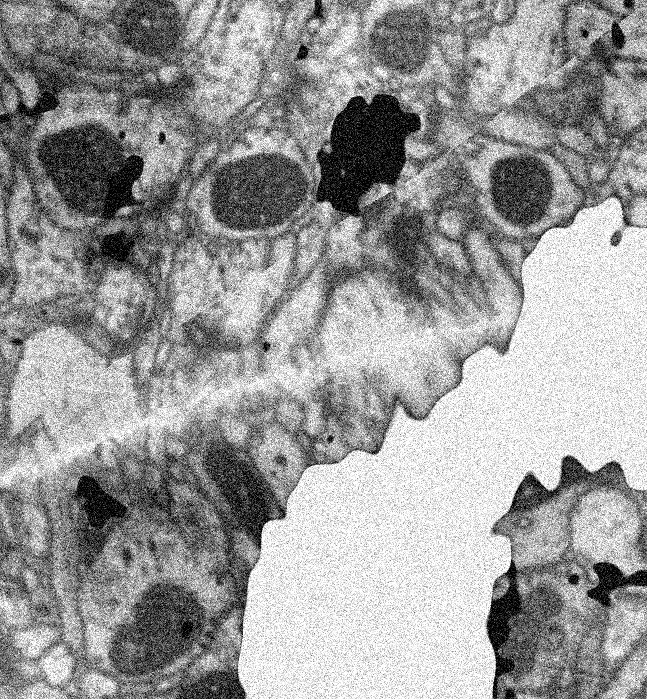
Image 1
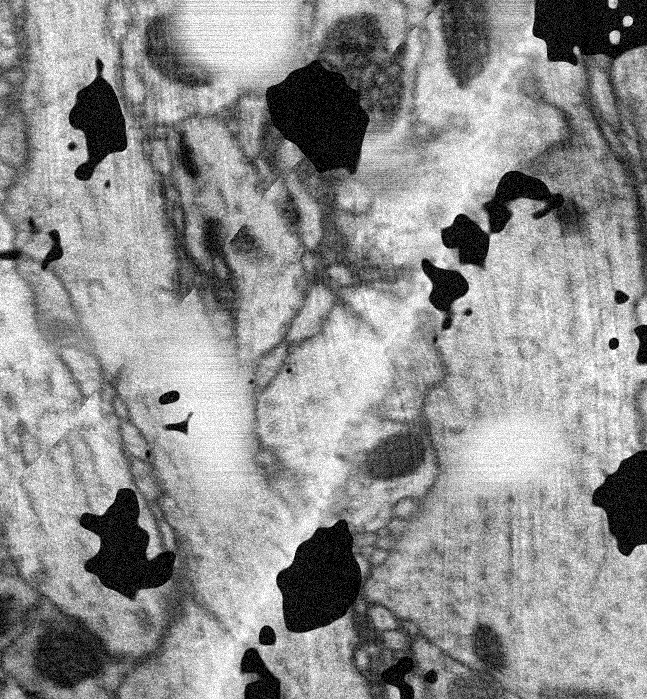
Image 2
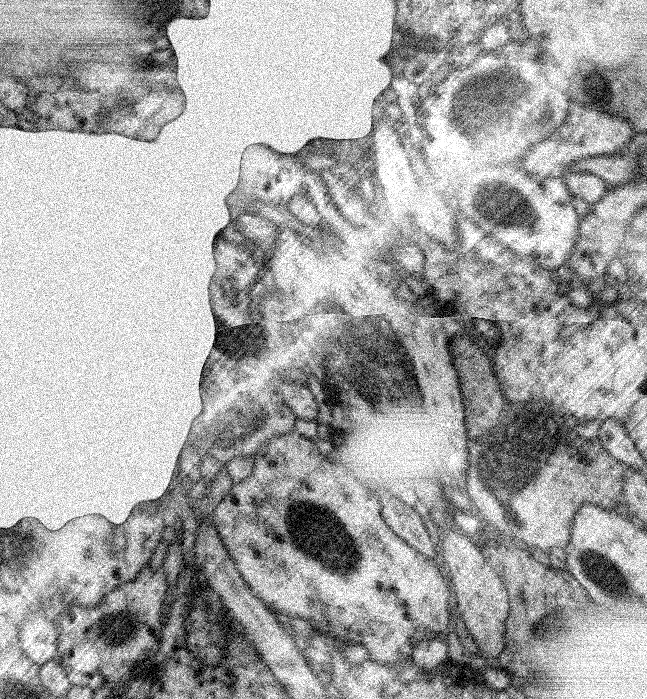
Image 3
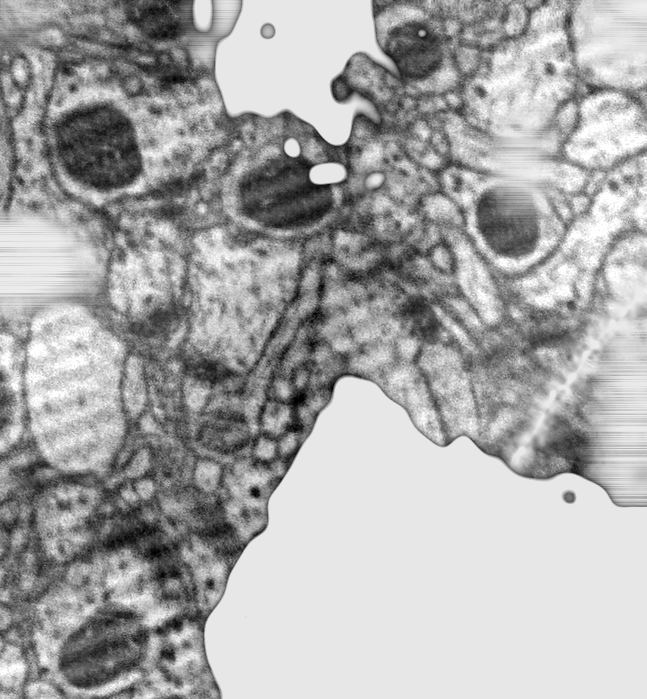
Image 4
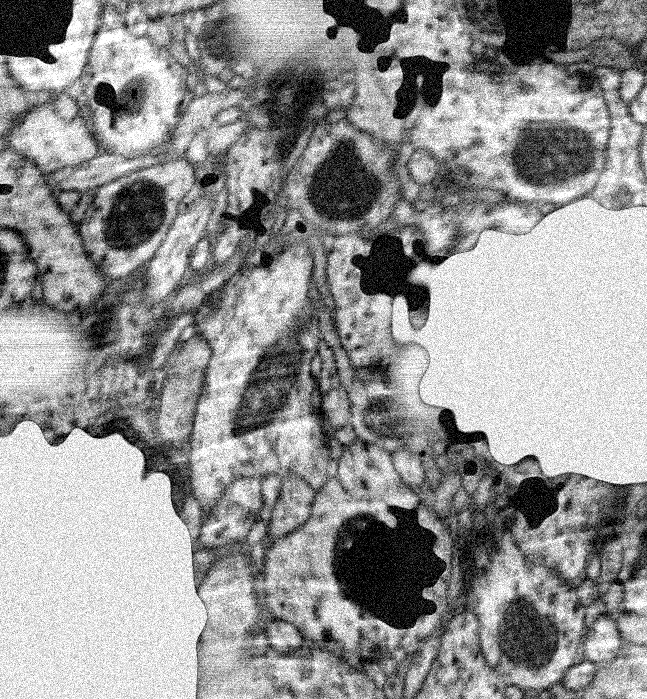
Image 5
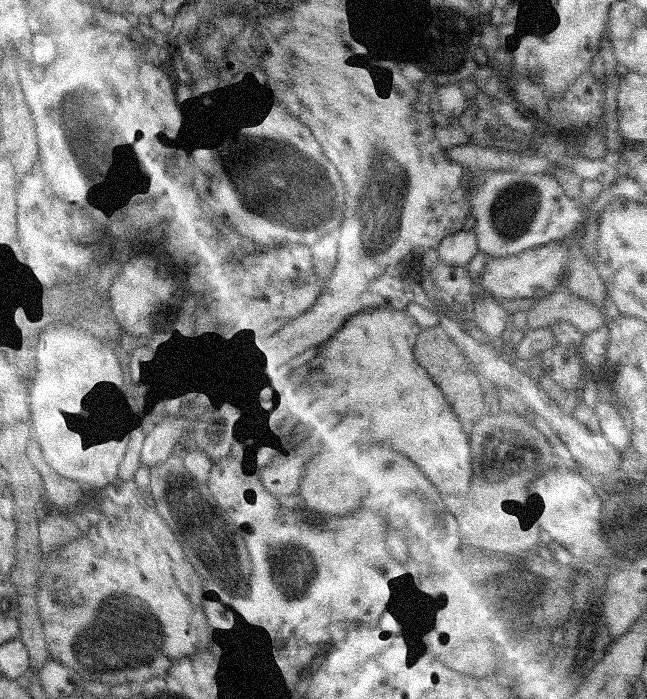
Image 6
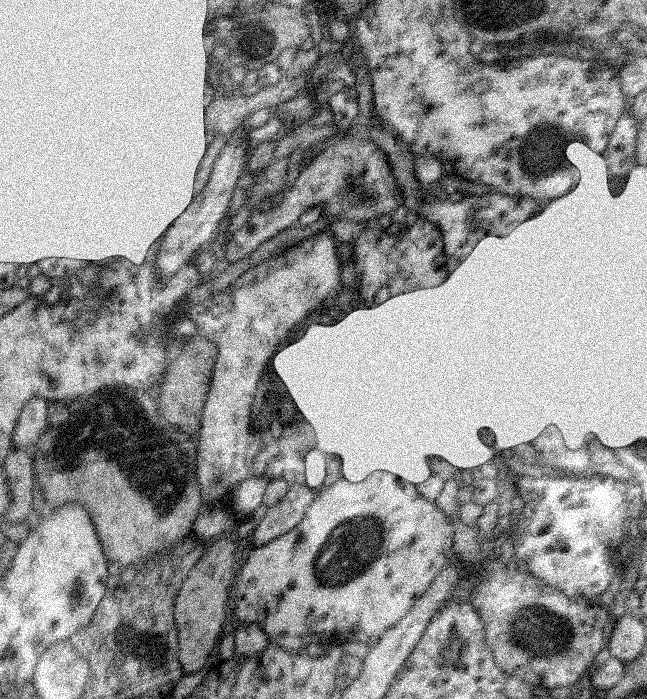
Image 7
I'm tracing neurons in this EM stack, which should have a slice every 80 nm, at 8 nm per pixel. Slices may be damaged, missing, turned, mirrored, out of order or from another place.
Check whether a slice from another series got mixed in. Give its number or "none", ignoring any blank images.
2

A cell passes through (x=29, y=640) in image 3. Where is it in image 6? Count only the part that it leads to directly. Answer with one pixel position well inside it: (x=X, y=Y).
(x=12, y=656)

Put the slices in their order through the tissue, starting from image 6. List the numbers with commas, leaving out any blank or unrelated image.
6, 1, 4, 5, 7, 3

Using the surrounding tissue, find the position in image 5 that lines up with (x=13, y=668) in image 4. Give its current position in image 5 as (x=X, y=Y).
(x=600, y=646)

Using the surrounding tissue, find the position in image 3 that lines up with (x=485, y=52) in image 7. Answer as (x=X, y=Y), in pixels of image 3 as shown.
(x=165, y=51)

